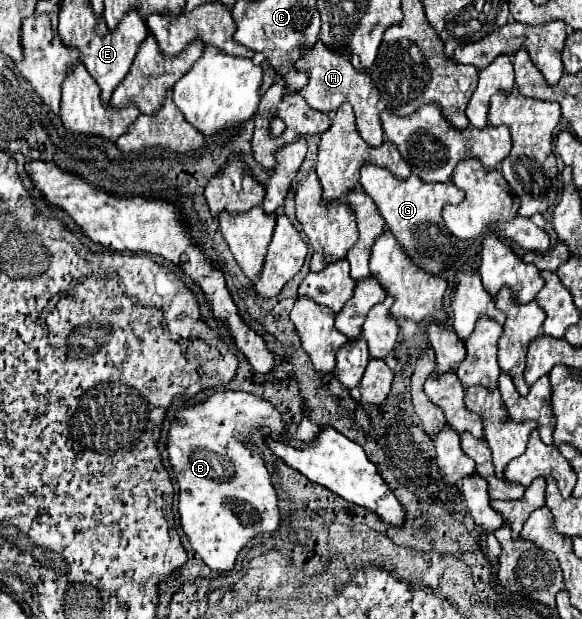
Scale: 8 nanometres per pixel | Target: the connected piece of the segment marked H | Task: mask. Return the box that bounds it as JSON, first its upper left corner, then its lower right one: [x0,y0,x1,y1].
[295,40,383,146]

